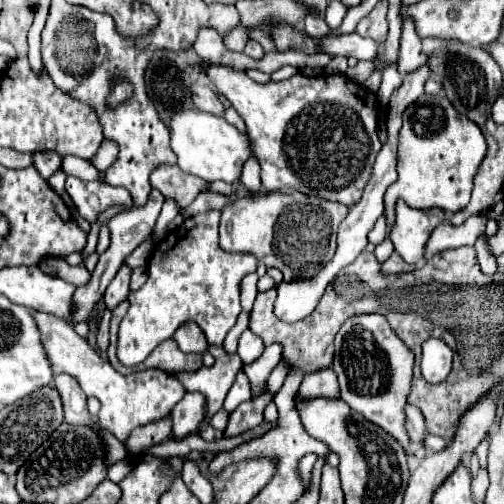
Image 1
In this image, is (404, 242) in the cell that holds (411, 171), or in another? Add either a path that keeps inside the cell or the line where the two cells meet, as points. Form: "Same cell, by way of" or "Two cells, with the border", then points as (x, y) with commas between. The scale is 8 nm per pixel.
Two cells, with the border (395, 215), (396, 202), (403, 200), (409, 207), (414, 207), (415, 209), (427, 210), (438, 207), (446, 212), (448, 216)

